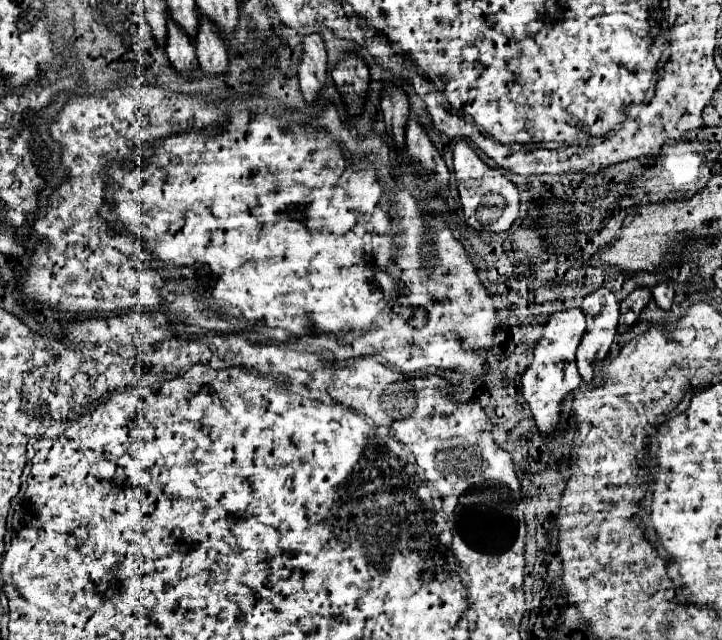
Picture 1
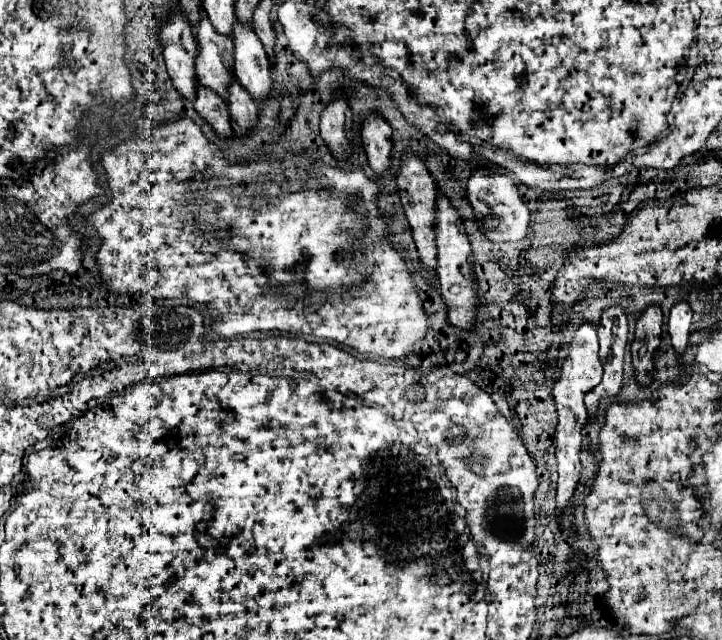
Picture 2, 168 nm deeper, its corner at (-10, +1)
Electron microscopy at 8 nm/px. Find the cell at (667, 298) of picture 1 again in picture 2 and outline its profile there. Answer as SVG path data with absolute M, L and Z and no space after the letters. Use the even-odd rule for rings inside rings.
M679 302L671 308L671 316L669 316L669 336L671 336L671 344L677 352L677 356L681 358L683 352L689 346L689 334L691 334L691 308L687 302Z

